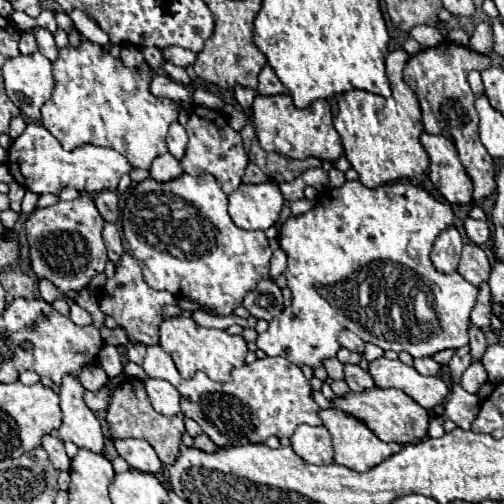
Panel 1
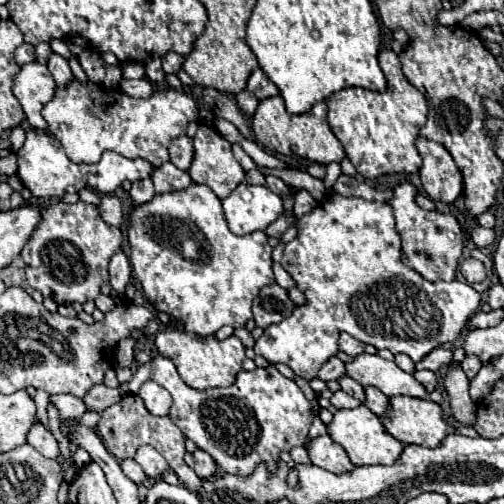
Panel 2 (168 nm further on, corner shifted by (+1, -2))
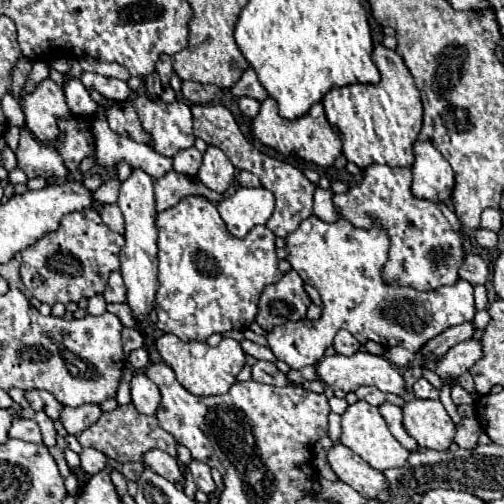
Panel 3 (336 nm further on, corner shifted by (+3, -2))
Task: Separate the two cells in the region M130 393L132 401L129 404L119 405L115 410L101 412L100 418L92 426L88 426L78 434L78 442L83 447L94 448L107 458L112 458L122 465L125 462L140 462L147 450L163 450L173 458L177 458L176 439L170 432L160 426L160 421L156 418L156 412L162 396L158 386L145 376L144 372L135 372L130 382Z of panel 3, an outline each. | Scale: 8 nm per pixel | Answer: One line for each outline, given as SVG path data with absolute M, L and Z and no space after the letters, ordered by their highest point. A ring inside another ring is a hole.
M135 372L130 382L130 393L132 396L131 404L140 414L156 415L162 396L158 386L145 376L144 372Z
M131 403L119 405L115 410L109 412L101 412L98 421L82 430L77 439L81 446L94 448L105 454L107 458L112 458L122 465L125 462L142 461L144 453L153 449L163 450L176 459L177 446L179 445L174 436L160 426L160 421L156 415L140 414Z

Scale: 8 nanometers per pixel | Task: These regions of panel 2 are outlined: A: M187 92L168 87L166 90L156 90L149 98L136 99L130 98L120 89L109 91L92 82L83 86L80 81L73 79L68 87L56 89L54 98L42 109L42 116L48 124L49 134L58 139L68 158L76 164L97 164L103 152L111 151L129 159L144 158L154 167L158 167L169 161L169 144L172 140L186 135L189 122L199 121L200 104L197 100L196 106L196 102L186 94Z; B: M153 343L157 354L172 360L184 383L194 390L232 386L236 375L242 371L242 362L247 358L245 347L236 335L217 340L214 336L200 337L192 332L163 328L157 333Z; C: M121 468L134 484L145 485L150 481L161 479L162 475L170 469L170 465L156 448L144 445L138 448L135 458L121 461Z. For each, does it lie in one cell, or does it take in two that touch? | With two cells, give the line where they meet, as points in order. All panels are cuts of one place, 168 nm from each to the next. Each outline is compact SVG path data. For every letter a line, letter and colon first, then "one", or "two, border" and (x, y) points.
A: one
B: one
C: two, border (132, 459), (143, 469), (143, 472), (150, 480)

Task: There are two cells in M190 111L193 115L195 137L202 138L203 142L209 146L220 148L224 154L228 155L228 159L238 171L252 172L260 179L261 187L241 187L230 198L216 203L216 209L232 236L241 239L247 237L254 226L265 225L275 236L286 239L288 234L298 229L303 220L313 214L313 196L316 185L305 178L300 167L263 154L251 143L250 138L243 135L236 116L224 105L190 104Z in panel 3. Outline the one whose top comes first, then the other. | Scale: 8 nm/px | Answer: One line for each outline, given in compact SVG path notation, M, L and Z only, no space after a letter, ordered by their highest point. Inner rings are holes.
M190 104L193 115L193 133L195 137L202 138L209 146L217 146L228 155L228 159L238 171L252 172L260 179L261 187L270 190L274 194L275 209L272 217L265 225L279 238L286 239L288 234L298 229L300 223L313 214L313 196L316 185L309 182L303 175L303 171L297 165L287 161L277 160L271 155L263 154L255 147L250 138L240 131L236 116L228 108L219 104L202 105Z
M241 187L235 194L216 203L228 232L236 238L247 237L258 225L266 225L275 209L274 194L266 188Z

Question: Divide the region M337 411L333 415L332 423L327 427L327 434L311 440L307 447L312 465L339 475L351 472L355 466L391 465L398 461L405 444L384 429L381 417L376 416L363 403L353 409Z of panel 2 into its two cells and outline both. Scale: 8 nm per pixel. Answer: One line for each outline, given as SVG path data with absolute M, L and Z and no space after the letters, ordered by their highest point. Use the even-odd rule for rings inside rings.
M363 403L353 409L338 409L333 415L332 423L327 427L327 433L346 450L355 466L391 465L395 464L402 455L405 444L399 442L384 429L381 417L376 416Z
M328 433L311 440L307 450L312 465L323 470L336 475L354 470L355 464L350 460L346 450L334 442Z

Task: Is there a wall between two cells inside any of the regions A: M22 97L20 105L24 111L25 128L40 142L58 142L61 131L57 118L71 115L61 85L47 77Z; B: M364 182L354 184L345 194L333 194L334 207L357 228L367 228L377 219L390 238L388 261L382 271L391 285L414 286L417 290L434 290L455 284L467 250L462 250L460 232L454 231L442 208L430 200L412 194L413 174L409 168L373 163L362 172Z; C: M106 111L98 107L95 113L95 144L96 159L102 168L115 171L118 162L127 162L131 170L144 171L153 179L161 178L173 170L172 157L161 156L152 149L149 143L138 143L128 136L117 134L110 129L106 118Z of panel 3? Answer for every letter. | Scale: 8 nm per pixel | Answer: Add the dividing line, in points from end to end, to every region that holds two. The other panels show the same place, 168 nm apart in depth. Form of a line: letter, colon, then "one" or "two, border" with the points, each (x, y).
A: one
B: one
C: one

